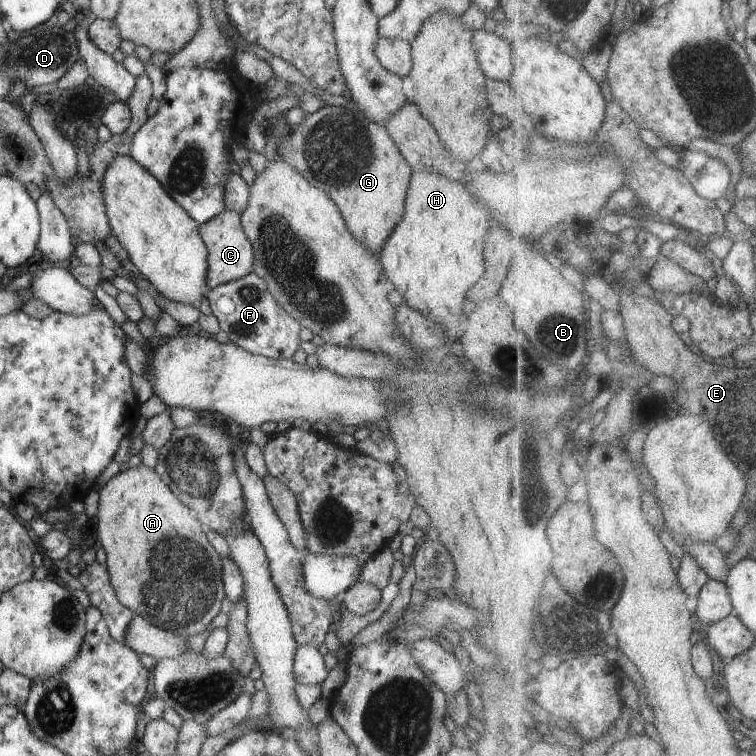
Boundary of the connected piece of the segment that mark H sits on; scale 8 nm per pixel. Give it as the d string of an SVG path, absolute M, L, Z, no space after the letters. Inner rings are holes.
M412 172L402 222L394 228L392 240L386 240L380 252L380 264L404 298L405 306L420 314L424 312L428 320L440 324L455 347L466 292L482 279L486 270L486 232L488 210L476 204L461 181L452 182L436 172Z

